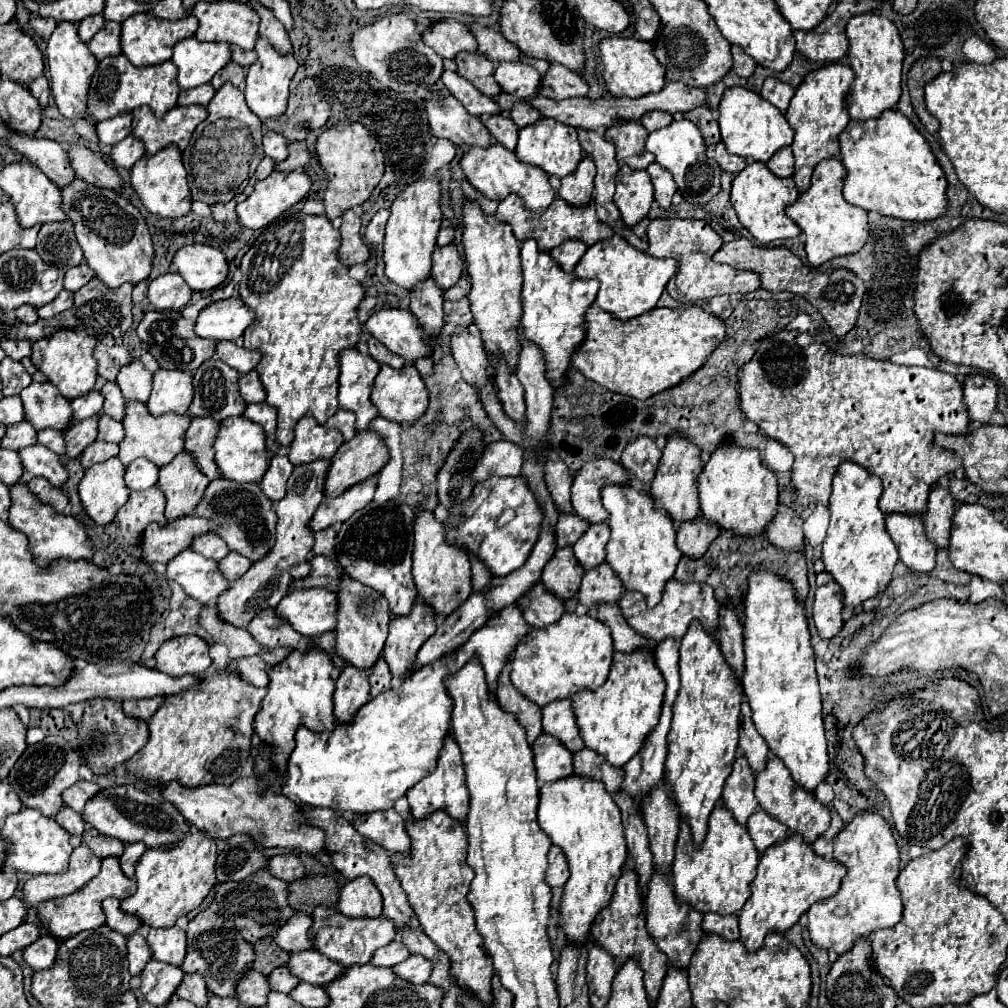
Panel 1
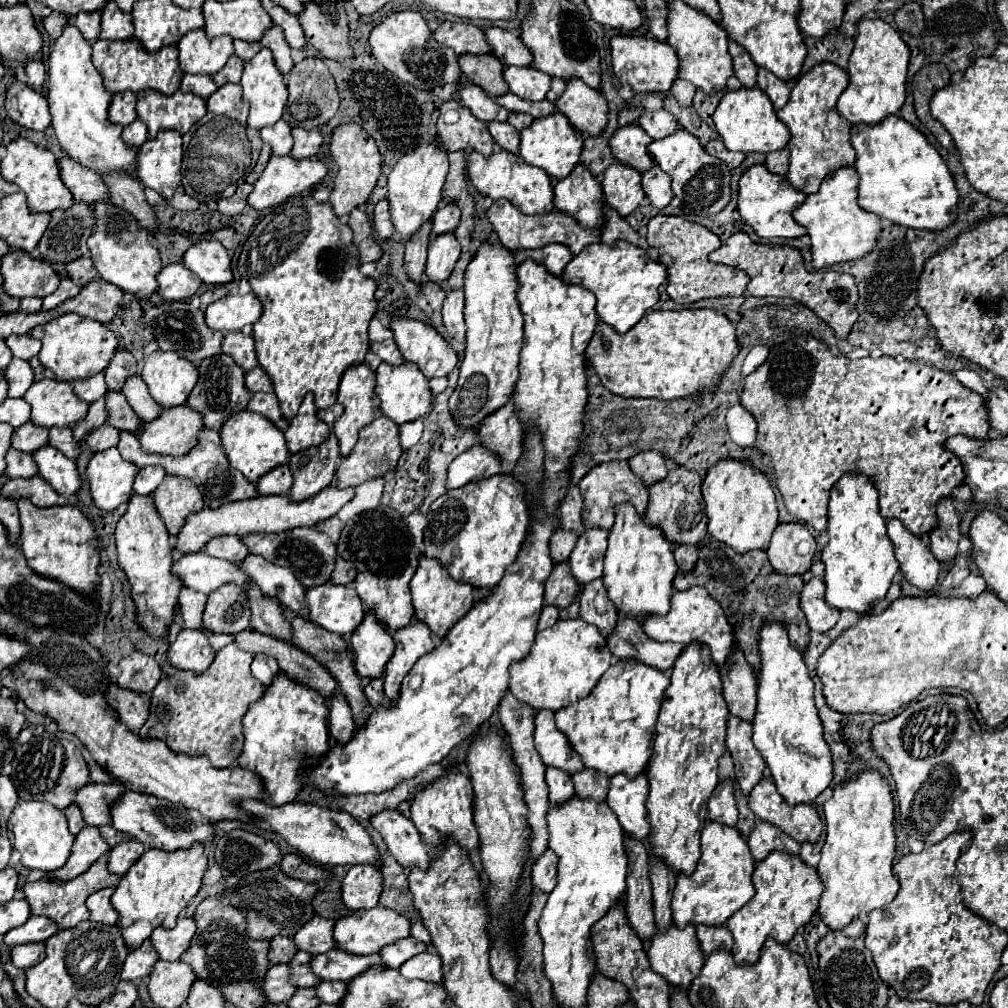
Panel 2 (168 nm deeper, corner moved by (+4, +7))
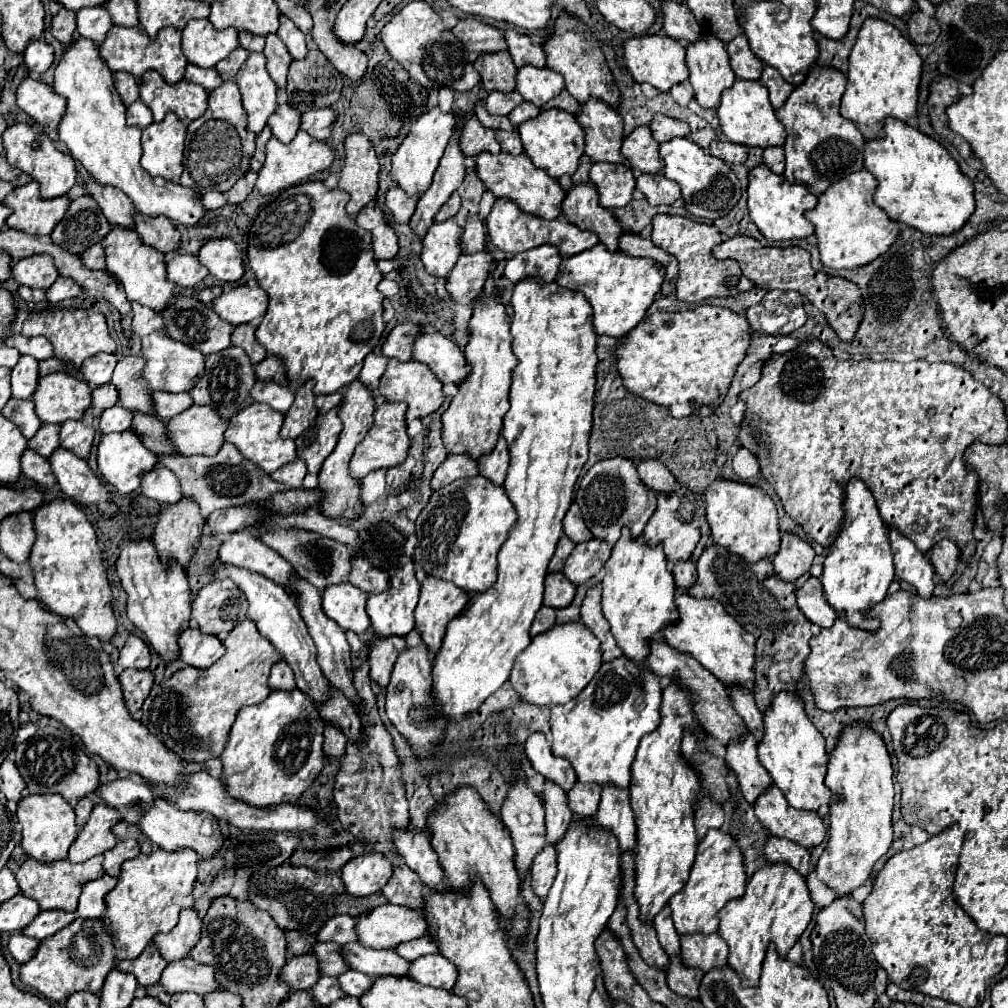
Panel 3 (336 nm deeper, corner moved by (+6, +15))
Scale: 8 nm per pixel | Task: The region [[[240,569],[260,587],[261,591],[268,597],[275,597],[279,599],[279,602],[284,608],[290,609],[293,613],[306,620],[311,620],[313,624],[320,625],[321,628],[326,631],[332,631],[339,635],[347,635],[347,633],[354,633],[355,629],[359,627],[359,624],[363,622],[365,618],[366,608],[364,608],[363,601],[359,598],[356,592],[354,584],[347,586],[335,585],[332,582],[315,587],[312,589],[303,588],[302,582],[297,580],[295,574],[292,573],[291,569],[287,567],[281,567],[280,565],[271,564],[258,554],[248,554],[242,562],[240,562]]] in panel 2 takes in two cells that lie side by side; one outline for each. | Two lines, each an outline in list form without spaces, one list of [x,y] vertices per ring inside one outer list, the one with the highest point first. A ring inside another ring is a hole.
[[[248,554],[240,569],[260,587],[268,597],[275,597],[284,608],[306,620],[310,620],[306,588],[287,567],[271,564],[258,554]]]
[[[330,582],[306,589],[306,600],[313,624],[339,635],[354,633],[365,618],[366,608],[354,584],[339,586]]]

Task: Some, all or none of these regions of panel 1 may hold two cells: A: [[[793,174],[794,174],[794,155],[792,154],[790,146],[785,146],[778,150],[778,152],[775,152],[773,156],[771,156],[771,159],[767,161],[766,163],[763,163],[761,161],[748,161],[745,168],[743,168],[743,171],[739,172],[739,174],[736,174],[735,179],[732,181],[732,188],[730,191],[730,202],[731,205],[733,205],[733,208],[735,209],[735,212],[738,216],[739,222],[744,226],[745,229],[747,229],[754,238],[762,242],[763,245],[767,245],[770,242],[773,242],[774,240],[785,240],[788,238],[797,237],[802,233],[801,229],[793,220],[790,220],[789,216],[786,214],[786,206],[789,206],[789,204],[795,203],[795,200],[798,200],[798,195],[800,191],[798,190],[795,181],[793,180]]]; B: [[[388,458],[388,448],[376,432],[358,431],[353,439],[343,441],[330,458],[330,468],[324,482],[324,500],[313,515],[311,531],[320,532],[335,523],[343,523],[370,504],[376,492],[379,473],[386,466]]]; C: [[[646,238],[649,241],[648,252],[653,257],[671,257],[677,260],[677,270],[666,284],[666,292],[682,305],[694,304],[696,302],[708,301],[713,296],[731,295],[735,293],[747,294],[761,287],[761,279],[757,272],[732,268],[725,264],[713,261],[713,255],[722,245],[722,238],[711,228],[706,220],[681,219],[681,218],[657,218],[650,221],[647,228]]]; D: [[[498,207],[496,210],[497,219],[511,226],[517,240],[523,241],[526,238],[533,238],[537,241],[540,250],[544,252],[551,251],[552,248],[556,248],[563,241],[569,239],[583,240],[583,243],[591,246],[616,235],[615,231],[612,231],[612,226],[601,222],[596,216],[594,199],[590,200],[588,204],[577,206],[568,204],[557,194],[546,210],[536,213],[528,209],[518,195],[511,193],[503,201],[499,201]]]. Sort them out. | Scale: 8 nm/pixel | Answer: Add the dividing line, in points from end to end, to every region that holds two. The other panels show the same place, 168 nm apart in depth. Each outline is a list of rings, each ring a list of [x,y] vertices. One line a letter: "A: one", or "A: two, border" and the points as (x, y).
A: two, border (766, 163), (776, 175), (791, 177)
B: two, border (378, 473), (350, 485), (335, 497), (324, 498)
C: one
D: one

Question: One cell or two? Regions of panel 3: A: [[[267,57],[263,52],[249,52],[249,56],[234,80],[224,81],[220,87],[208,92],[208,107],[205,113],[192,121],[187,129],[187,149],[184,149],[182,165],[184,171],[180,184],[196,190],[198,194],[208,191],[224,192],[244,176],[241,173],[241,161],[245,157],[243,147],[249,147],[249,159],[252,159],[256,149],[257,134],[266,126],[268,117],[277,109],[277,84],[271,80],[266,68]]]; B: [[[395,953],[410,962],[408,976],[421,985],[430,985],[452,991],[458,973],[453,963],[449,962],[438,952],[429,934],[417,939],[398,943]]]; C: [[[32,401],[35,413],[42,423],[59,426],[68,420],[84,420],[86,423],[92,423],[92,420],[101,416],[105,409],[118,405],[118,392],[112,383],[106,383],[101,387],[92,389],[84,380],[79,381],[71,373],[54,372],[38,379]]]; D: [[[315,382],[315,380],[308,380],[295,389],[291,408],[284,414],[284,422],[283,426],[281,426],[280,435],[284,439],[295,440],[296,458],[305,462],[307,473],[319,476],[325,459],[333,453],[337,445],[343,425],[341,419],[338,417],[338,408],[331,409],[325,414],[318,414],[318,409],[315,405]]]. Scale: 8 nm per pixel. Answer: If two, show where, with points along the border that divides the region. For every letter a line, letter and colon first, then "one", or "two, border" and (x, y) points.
A: two, border (234, 79), (240, 91), (242, 106), (246, 114), (246, 127), (256, 134)
B: two, border (438, 952), (422, 954), (409, 961)
C: two, border (93, 389), (91, 391), (90, 404), (83, 412), (82, 419)
D: two, border (318, 414), (308, 427), (296, 440)

